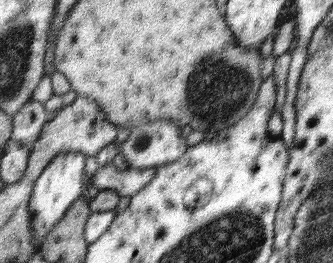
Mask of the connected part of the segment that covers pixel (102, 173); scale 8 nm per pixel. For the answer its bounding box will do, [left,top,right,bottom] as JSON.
[89,163,155,196]

